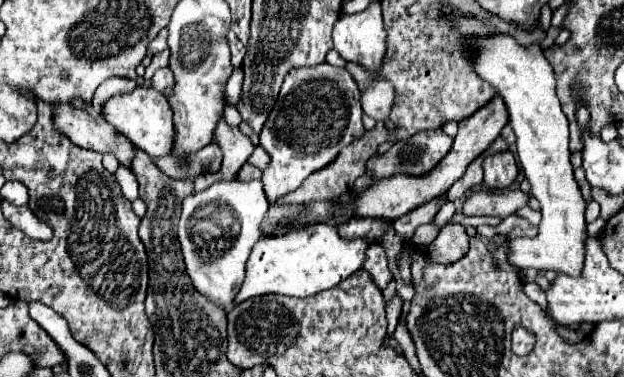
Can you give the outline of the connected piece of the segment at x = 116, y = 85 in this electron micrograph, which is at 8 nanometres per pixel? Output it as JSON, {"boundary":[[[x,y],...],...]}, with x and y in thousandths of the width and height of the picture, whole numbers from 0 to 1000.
{"boundary":[[[175,207],[171,218],[165,218],[149,255],[149,286],[155,302],[165,297],[165,276],[178,260],[178,255],[191,255],[191,249],[204,249],[210,239],[220,233],[216,212],[204,212],[204,207]]]}

